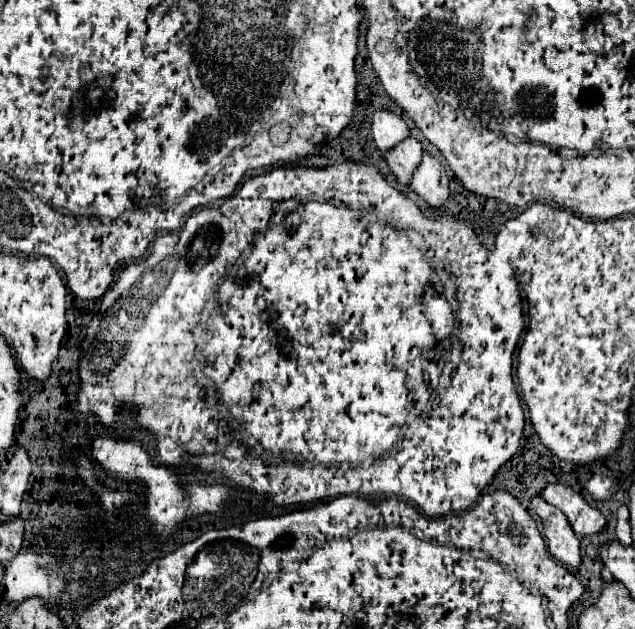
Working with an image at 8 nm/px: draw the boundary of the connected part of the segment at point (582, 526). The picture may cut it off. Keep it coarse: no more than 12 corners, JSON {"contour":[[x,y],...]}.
{"contour":[[551,483],[541,497],[565,513],[577,537],[607,523],[569,485]]}

